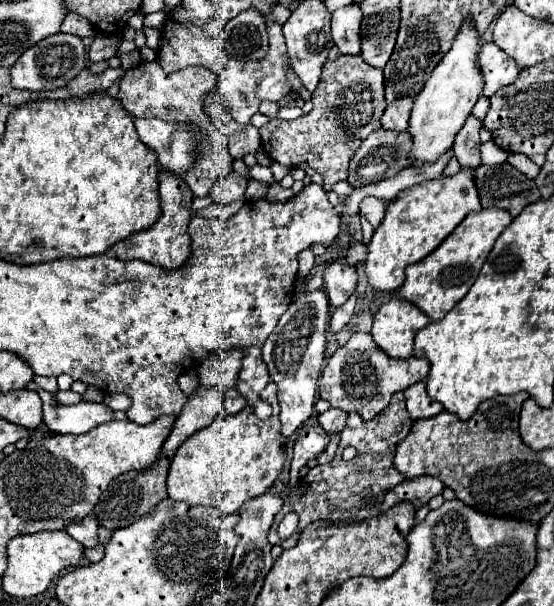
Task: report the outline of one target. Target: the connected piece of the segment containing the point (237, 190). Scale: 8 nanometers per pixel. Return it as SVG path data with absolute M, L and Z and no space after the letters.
M230 172L228 176L222 176L222 178L214 184L214 188L212 188L212 198L214 198L214 202L220 202L220 204L236 202L236 200L244 198L246 184L248 184L248 178L246 178L246 176L240 176L240 174L236 174L236 172Z

